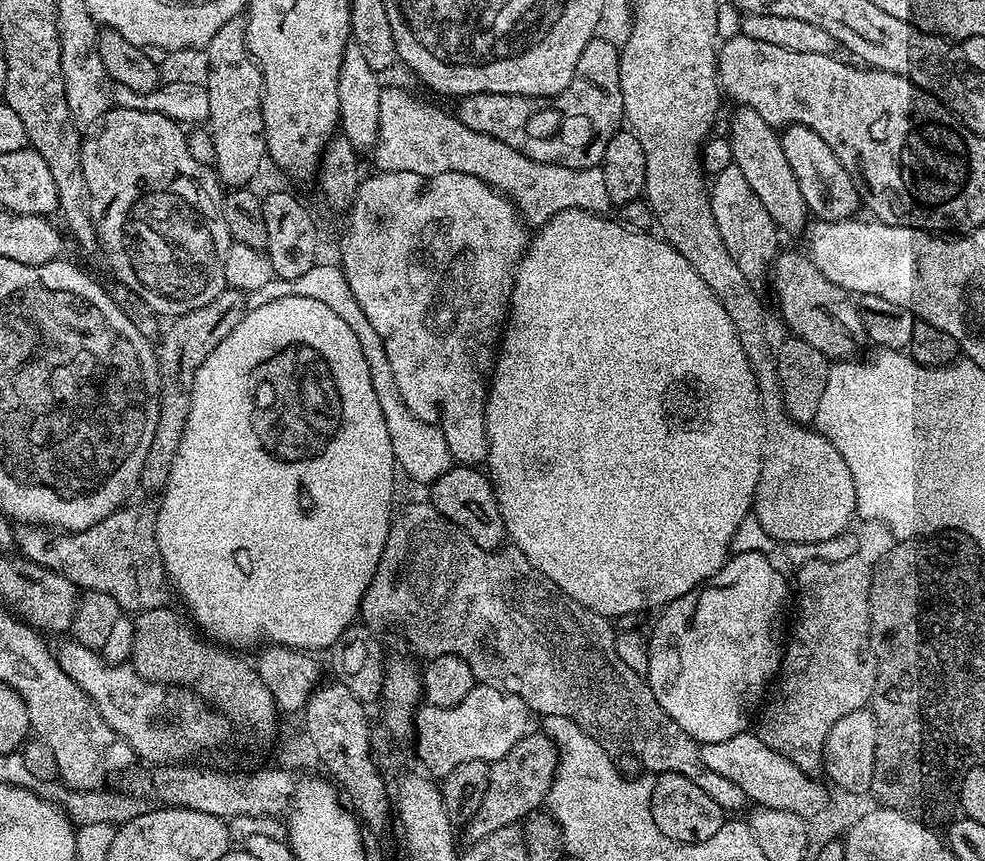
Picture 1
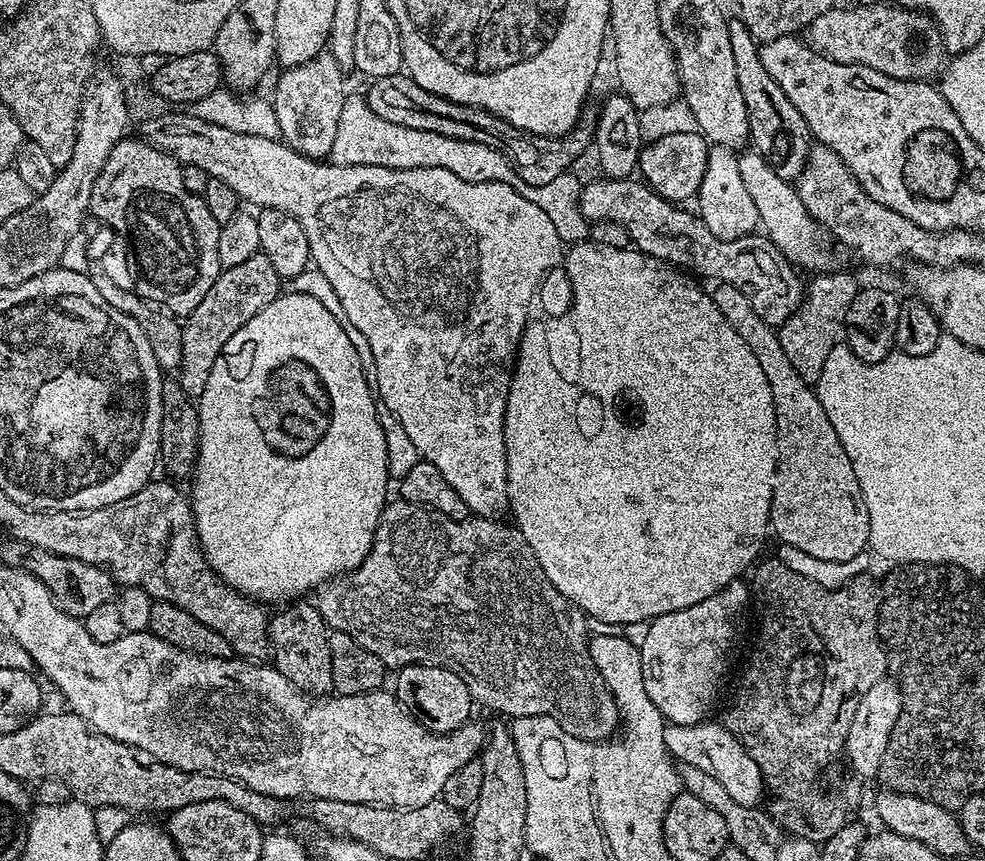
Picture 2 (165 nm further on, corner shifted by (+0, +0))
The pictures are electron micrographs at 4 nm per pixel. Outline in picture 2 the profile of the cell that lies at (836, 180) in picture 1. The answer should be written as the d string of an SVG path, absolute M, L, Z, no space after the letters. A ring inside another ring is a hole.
M739 18L728 20L728 33L730 34L730 50L734 50L734 66L738 74L738 86L742 86L742 98L746 98L748 107L748 130L751 145L755 151L775 170L783 180L795 181L804 169L810 151L810 133L807 122L798 114L798 110L774 78L762 66L760 57L760 44L750 34L750 30Z

